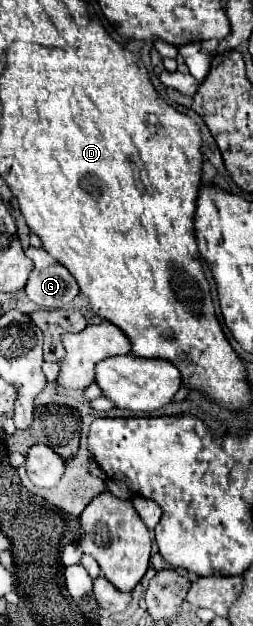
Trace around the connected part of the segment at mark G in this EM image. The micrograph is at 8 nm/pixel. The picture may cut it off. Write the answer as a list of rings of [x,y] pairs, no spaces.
[[[28,248],[26,256],[34,262],[34,270],[24,286],[26,296],[46,310],[58,310],[66,306],[78,294],[74,276],[58,264],[44,248]]]

